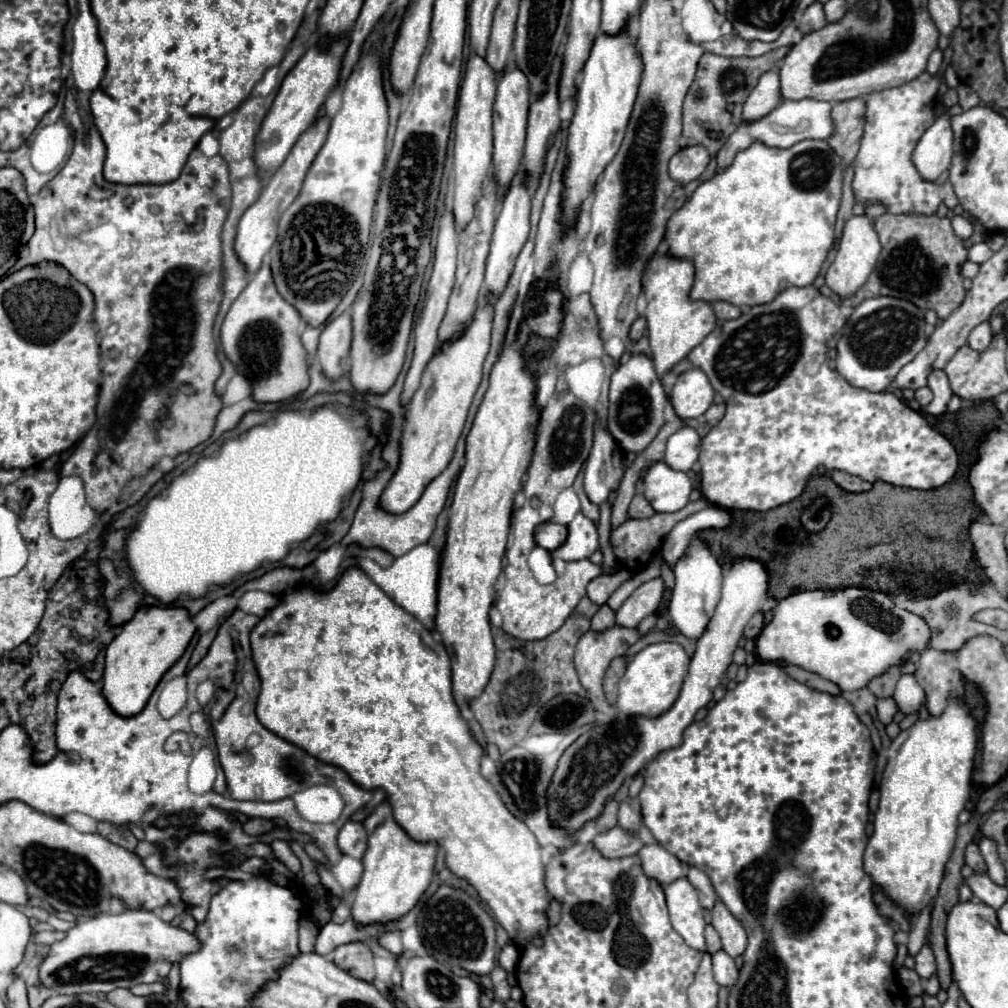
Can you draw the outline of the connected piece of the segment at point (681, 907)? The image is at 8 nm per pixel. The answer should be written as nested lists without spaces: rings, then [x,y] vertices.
[[[688,879],[672,881],[664,887],[666,905],[670,911],[672,927],[682,935],[682,939],[698,951],[706,951],[704,945],[704,909],[698,901],[696,889],[688,883]]]

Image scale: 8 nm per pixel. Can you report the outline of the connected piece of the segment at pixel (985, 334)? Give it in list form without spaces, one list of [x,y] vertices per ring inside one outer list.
[[[988,321],[980,323],[968,337],[968,345],[976,351],[984,351],[990,345],[990,341],[992,341],[992,329],[990,329]]]

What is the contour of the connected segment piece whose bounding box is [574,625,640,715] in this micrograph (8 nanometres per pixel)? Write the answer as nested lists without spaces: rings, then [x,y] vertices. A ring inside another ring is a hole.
[[[614,625],[606,631],[586,631],[578,645],[576,645],[576,653],[574,653],[574,665],[576,665],[576,671],[578,671],[578,677],[580,677],[580,683],[582,687],[586,689],[588,693],[588,699],[594,703],[596,711],[600,713],[608,713],[608,715],[614,715],[614,709],[606,703],[604,699],[604,693],[602,693],[602,679],[604,679],[604,673],[610,665],[610,661],[618,655],[624,655],[636,641],[638,641],[638,629],[626,629],[626,627],[620,627],[620,625]]]

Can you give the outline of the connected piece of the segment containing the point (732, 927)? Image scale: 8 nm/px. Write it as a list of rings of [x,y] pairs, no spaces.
[[[716,901],[712,909],[712,925],[722,937],[722,949],[730,957],[738,957],[746,949],[746,931],[740,925],[740,921],[722,905],[722,901]]]

